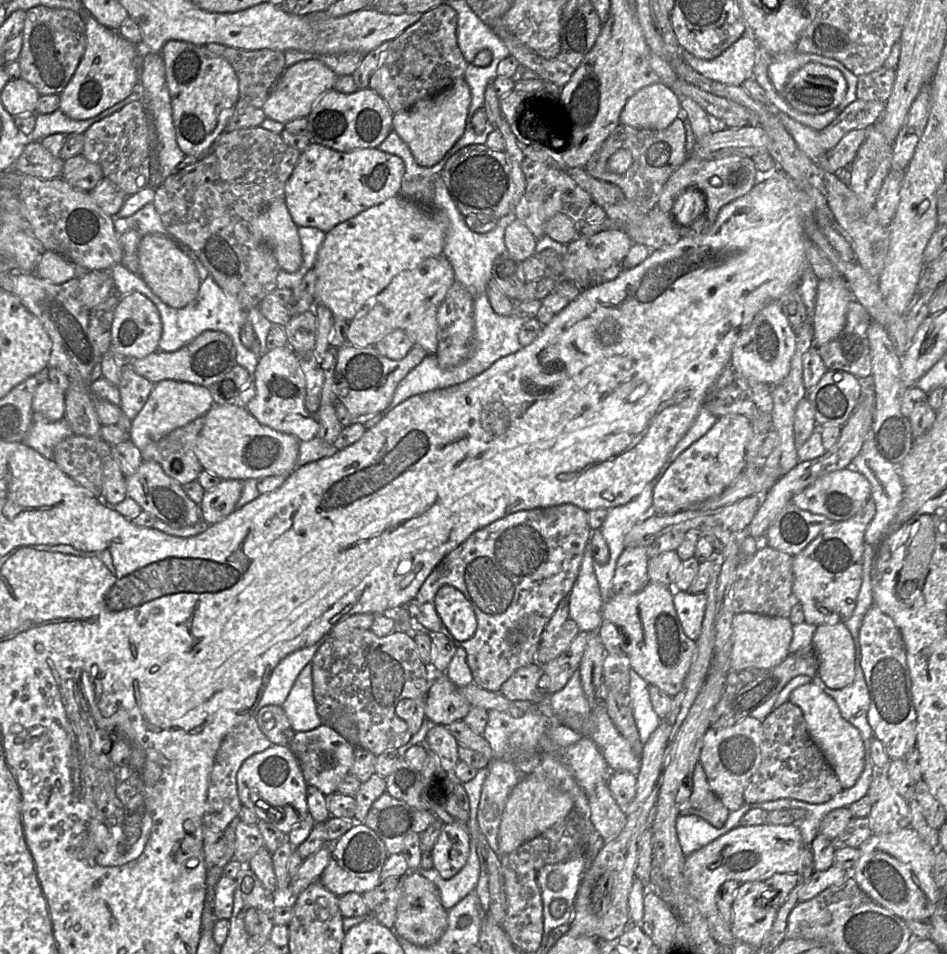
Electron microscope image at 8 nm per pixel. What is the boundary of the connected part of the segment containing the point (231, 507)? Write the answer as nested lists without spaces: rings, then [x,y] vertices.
[[[228,479],[205,491],[199,504],[203,520],[209,525],[216,524],[234,512],[242,487],[243,481]]]

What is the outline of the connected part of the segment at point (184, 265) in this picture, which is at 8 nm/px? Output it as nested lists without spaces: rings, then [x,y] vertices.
[[[157,234],[142,237],[138,246],[140,276],[162,302],[172,308],[183,308],[196,297],[200,278],[191,258],[172,239]]]

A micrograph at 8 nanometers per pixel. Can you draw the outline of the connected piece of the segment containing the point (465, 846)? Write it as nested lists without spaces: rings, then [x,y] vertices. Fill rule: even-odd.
[[[444,824],[432,850],[433,868],[443,879],[450,879],[466,864],[470,853],[467,825]]]

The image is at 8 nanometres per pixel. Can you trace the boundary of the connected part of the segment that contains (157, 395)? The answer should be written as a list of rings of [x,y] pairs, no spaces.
[[[162,380],[153,389],[137,416],[131,421],[129,440],[142,450],[171,431],[183,427],[198,417],[204,416],[214,405],[207,387],[176,380]]]

